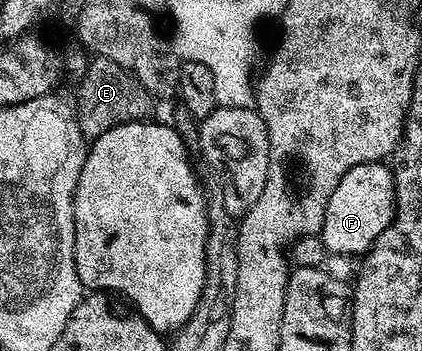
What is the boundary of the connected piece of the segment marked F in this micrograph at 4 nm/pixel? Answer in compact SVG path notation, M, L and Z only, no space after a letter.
M383 162L353 166L353 170L349 170L341 182L337 182L337 190L333 190L333 198L329 198L321 233L325 248L328 253L340 252L343 256L366 254L395 219L395 210L395 178L392 169Z

